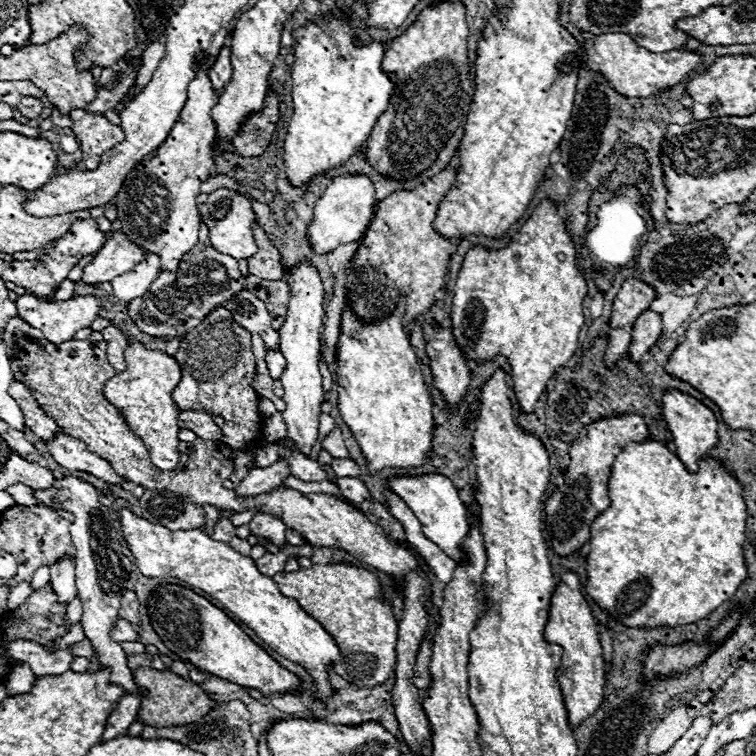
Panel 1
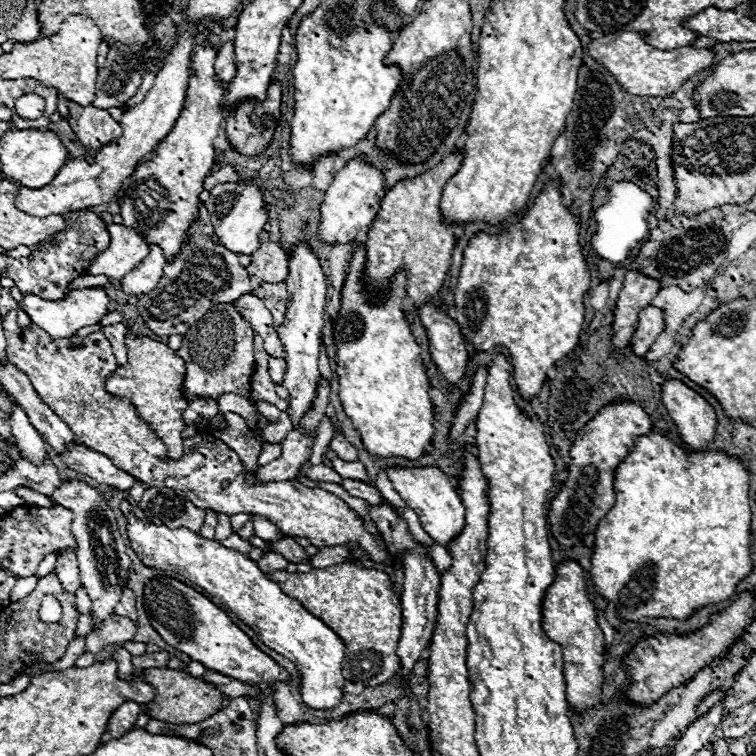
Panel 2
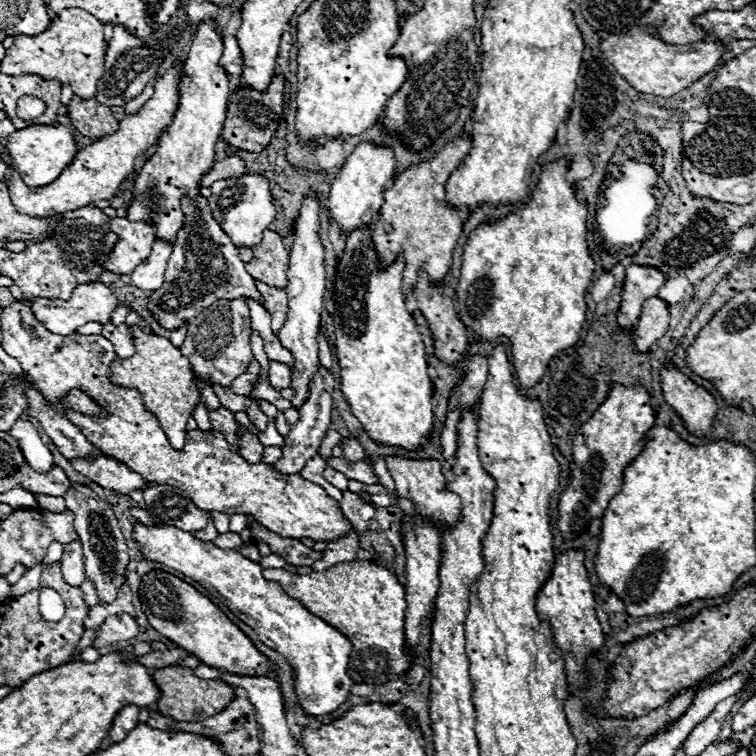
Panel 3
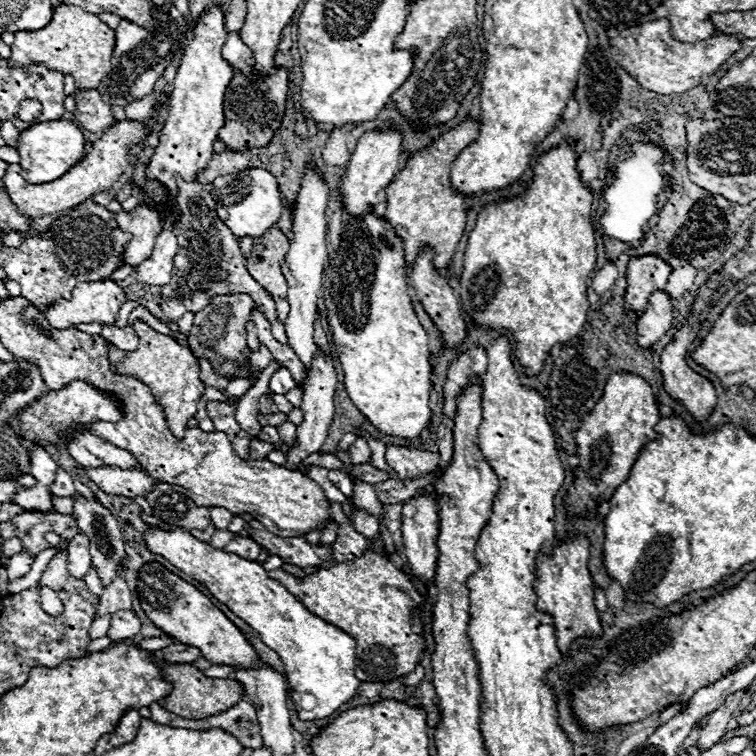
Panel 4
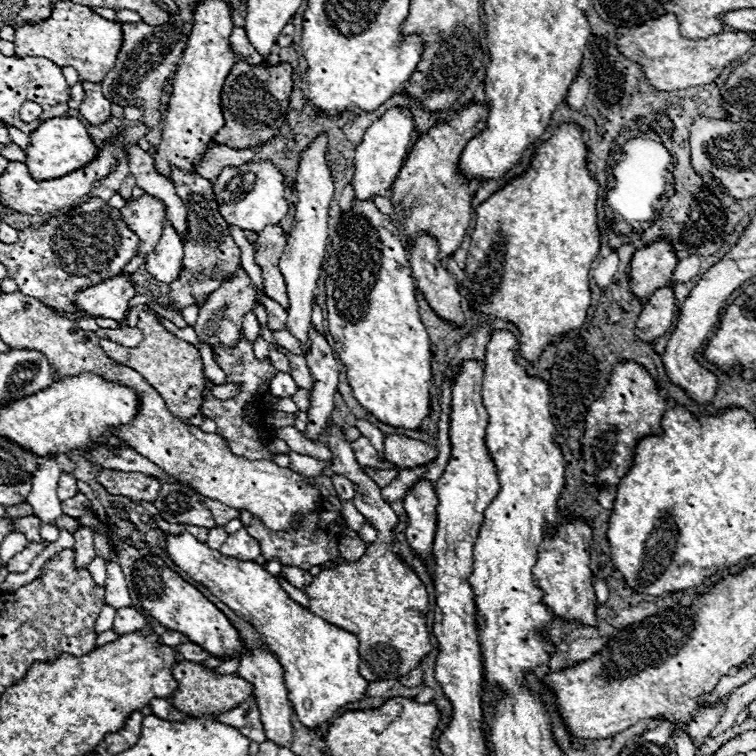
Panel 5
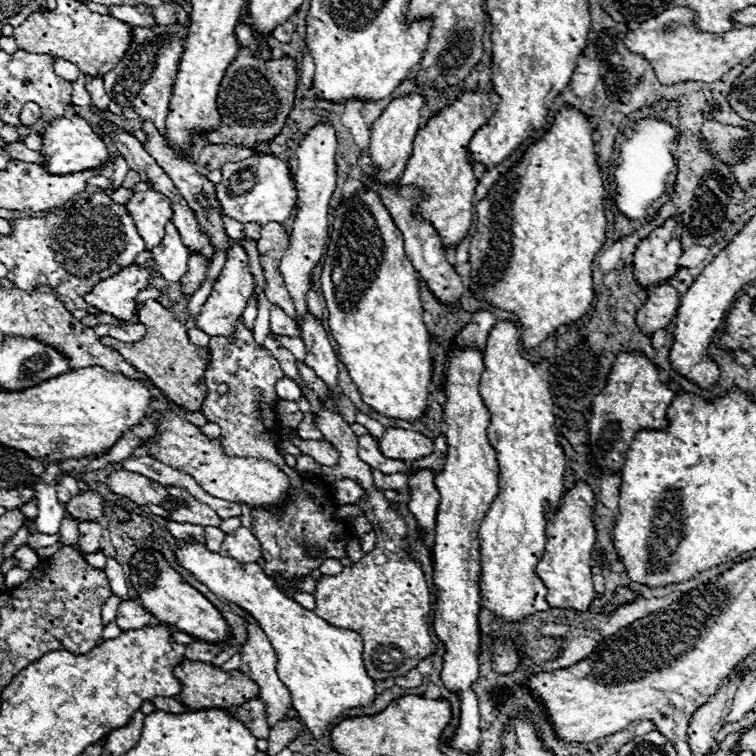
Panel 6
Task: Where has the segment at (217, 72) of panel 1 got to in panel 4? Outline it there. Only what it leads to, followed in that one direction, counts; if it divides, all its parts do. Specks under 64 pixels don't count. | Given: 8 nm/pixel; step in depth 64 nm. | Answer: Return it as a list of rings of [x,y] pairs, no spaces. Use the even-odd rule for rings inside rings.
[[[230,32],[228,38],[226,38],[226,44],[224,44],[224,60],[228,60],[228,64],[232,66],[234,72],[250,72],[254,60],[252,60],[252,52],[248,46],[244,46],[244,42],[240,40],[238,32]]]

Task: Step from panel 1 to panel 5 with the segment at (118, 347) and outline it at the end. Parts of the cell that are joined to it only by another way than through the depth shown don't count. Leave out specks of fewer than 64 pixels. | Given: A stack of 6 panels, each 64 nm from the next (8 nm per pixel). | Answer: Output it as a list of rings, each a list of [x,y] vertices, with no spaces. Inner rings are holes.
[[[100,328],[96,330],[96,334],[100,338],[108,338],[120,346],[126,346],[126,348],[134,348],[140,340],[142,340],[142,332],[138,328]]]

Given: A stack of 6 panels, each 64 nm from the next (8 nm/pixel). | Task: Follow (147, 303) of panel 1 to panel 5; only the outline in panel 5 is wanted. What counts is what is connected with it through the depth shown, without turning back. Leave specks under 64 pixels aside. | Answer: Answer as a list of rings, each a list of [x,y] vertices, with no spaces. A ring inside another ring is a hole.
[[[172,168],[172,182],[176,186],[178,198],[184,202],[188,210],[188,232],[182,236],[184,242],[184,270],[180,278],[170,284],[168,290],[168,306],[166,308],[186,308],[190,304],[204,306],[208,294],[218,290],[224,278],[232,278],[234,272],[240,268],[240,250],[232,240],[230,228],[226,220],[218,212],[218,202],[214,198],[212,182],[198,176],[196,172],[184,174],[178,168]],[[264,296],[262,306],[266,308],[266,314],[268,314],[268,328],[270,328],[270,330],[280,330],[280,328],[286,326],[286,312],[282,310],[280,304],[276,304],[276,300]]]

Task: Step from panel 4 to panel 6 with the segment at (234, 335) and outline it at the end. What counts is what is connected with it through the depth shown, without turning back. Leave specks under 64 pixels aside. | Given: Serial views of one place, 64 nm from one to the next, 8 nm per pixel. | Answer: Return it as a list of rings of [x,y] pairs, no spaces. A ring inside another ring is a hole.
[[[232,244],[232,250],[228,252],[228,260],[224,264],[224,270],[220,272],[212,294],[208,296],[208,300],[204,302],[200,316],[196,318],[196,328],[206,332],[208,336],[232,336],[238,324],[238,318],[242,316],[252,292],[254,292],[254,280],[252,274],[248,270],[248,262],[246,262],[246,252],[242,250],[240,244]]]

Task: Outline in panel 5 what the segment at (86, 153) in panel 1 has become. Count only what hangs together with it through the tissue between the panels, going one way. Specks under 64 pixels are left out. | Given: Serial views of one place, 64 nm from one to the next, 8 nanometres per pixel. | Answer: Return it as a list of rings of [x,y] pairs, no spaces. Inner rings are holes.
[[[84,82],[84,102],[80,104],[80,116],[90,124],[90,126],[96,126],[96,124],[104,124],[112,118],[110,114],[110,102],[102,96],[102,90],[100,90],[100,84],[90,84],[90,82]]]

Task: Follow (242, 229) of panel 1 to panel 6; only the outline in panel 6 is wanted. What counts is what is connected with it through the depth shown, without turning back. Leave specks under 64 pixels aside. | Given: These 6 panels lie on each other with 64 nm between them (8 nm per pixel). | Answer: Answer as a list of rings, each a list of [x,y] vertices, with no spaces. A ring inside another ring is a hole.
[[[270,154],[250,156],[242,162],[228,162],[222,168],[222,182],[216,184],[216,196],[222,212],[240,224],[256,222],[266,226],[268,222],[284,222],[296,206],[296,186],[288,166]]]

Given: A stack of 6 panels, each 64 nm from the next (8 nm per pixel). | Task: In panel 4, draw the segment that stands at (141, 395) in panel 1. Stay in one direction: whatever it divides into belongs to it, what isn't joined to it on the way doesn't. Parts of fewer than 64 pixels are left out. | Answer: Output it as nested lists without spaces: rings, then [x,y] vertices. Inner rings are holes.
[[[138,320],[132,324],[132,328],[136,330],[136,334],[140,338],[138,348],[134,352],[122,352],[122,350],[116,350],[112,344],[108,344],[110,366],[116,374],[140,378],[150,388],[152,396],[156,398],[156,402],[162,406],[162,410],[166,414],[166,426],[178,440],[182,440],[186,422],[190,418],[194,418],[196,404],[206,390],[204,382],[200,380],[200,364],[186,346],[180,346],[174,338],[152,330],[144,322]]]

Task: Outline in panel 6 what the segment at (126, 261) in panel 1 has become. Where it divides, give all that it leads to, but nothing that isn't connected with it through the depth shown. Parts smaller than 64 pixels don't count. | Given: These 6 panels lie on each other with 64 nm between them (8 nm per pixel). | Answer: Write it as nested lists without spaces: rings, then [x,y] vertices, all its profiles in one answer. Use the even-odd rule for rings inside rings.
[[[146,190],[146,192],[136,192],[126,206],[148,250],[158,246],[158,242],[162,242],[164,236],[164,226],[172,216],[170,200],[154,190]]]

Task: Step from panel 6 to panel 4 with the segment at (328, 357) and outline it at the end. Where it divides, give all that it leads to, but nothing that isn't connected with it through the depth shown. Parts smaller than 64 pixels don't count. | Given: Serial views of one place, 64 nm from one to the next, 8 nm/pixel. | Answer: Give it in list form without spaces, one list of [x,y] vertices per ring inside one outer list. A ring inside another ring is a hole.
[[[318,350],[316,352],[316,358],[312,360],[312,368],[310,368],[310,374],[308,374],[308,380],[306,384],[302,386],[304,390],[304,398],[302,398],[302,414],[304,414],[304,420],[302,424],[296,428],[296,444],[292,448],[288,448],[286,452],[286,464],[284,468],[288,470],[298,470],[298,464],[320,450],[320,446],[324,444],[326,436],[328,436],[328,428],[332,424],[332,418],[334,418],[334,392],[336,392],[336,384],[338,384],[338,376],[336,376],[336,368],[332,364],[332,360],[324,360],[322,352]]]

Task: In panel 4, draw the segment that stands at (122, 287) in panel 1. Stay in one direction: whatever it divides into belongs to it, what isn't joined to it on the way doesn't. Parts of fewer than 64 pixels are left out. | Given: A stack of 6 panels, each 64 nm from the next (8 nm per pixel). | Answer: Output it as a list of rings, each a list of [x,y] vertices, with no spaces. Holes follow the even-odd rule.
[[[170,228],[162,230],[160,236],[156,238],[156,246],[150,254],[150,258],[146,258],[138,268],[136,268],[136,278],[142,284],[148,286],[164,286],[170,282],[170,274],[172,274],[172,260],[178,252],[178,242],[176,236],[172,234]]]

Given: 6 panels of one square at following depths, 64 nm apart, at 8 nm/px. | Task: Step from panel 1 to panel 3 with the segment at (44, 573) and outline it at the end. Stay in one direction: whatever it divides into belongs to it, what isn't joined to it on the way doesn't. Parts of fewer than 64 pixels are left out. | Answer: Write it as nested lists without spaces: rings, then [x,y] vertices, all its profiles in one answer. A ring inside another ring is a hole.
[[[52,542],[50,548],[48,548],[48,552],[46,552],[46,556],[44,556],[44,560],[42,560],[42,568],[48,568],[48,564],[58,562],[60,558],[62,558],[62,544]]]

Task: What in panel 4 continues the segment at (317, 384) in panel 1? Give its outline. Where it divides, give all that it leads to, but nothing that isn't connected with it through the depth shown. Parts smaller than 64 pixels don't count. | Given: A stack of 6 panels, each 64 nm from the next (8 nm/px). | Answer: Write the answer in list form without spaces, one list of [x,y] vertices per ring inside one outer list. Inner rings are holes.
[[[308,170],[298,194],[298,202],[294,208],[294,222],[292,222],[292,240],[290,250],[282,262],[282,274],[288,282],[288,304],[290,312],[286,318],[286,336],[288,346],[294,350],[296,356],[302,358],[306,372],[312,366],[312,358],[316,354],[314,344],[314,322],[318,314],[318,290],[322,288],[322,274],[326,262],[326,202],[328,202],[328,186],[314,170]]]

